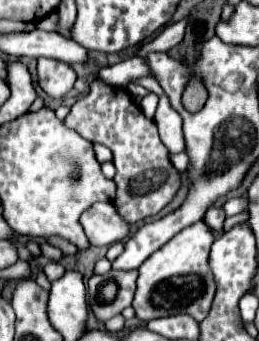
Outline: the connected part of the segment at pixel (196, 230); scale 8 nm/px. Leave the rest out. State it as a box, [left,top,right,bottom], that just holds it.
[132,220,216,322]

